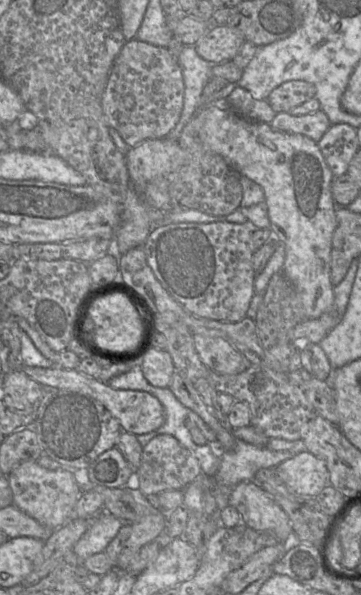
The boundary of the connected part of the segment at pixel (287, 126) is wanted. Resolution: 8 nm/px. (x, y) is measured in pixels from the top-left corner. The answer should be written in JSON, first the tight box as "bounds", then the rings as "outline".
{"bounds":[269,110,332,142],"outline":[[[322,110],[298,116],[289,113],[276,113],[269,124],[275,130],[300,134],[315,142],[318,142],[332,125]]]}

